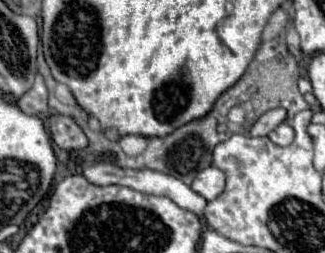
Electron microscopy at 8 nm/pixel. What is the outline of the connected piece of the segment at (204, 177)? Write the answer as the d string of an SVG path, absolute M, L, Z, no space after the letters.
M208 166L206 170L202 170L202 172L194 178L192 190L198 192L200 196L204 196L206 200L214 200L214 198L218 198L218 196L222 194L224 184L226 184L224 172L218 170L216 166Z

